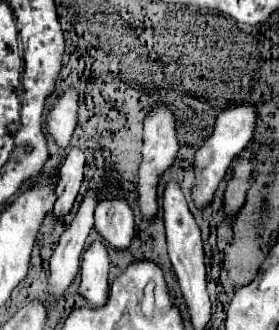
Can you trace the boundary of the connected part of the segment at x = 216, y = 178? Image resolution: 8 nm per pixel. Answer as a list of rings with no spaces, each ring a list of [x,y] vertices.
[[[235,106],[229,108],[225,112],[221,112],[217,116],[213,134],[207,138],[207,142],[199,148],[199,152],[195,154],[195,186],[193,186],[193,198],[197,208],[205,208],[207,202],[211,202],[219,182],[223,180],[231,160],[239,154],[239,150],[245,150],[245,146],[249,144],[251,136],[253,136],[253,128],[255,128],[255,108],[253,106]]]

